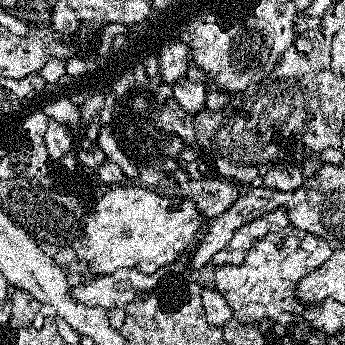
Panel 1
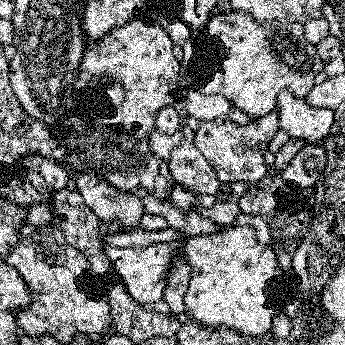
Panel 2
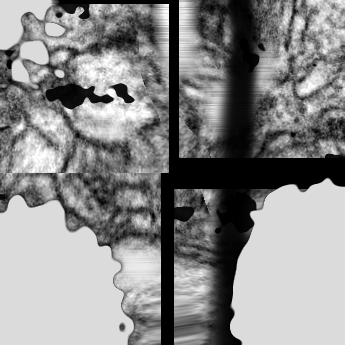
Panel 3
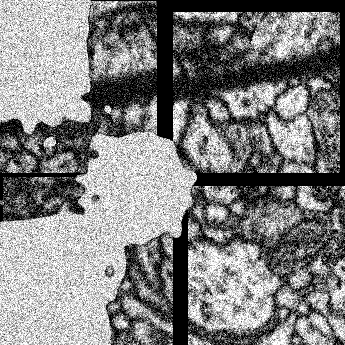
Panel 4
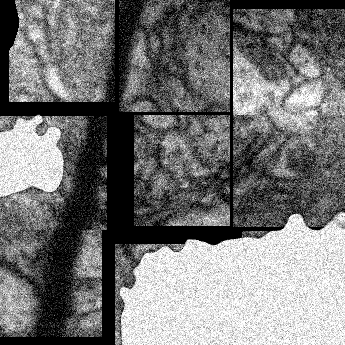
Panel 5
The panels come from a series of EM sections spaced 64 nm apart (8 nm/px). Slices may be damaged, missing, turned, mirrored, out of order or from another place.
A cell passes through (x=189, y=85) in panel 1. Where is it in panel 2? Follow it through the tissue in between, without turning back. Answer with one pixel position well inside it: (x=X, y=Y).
(x=167, y=121)

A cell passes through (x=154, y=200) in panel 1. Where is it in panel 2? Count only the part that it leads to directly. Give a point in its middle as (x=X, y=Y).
(x=232, y=283)

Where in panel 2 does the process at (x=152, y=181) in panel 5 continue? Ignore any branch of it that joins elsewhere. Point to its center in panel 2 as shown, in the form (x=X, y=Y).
(x=179, y=199)

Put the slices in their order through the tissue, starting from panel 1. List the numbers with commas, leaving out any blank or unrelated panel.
1, 3, 4, 5, 2

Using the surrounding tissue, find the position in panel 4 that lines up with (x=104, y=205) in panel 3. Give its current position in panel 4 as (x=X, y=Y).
(x=260, y=199)

